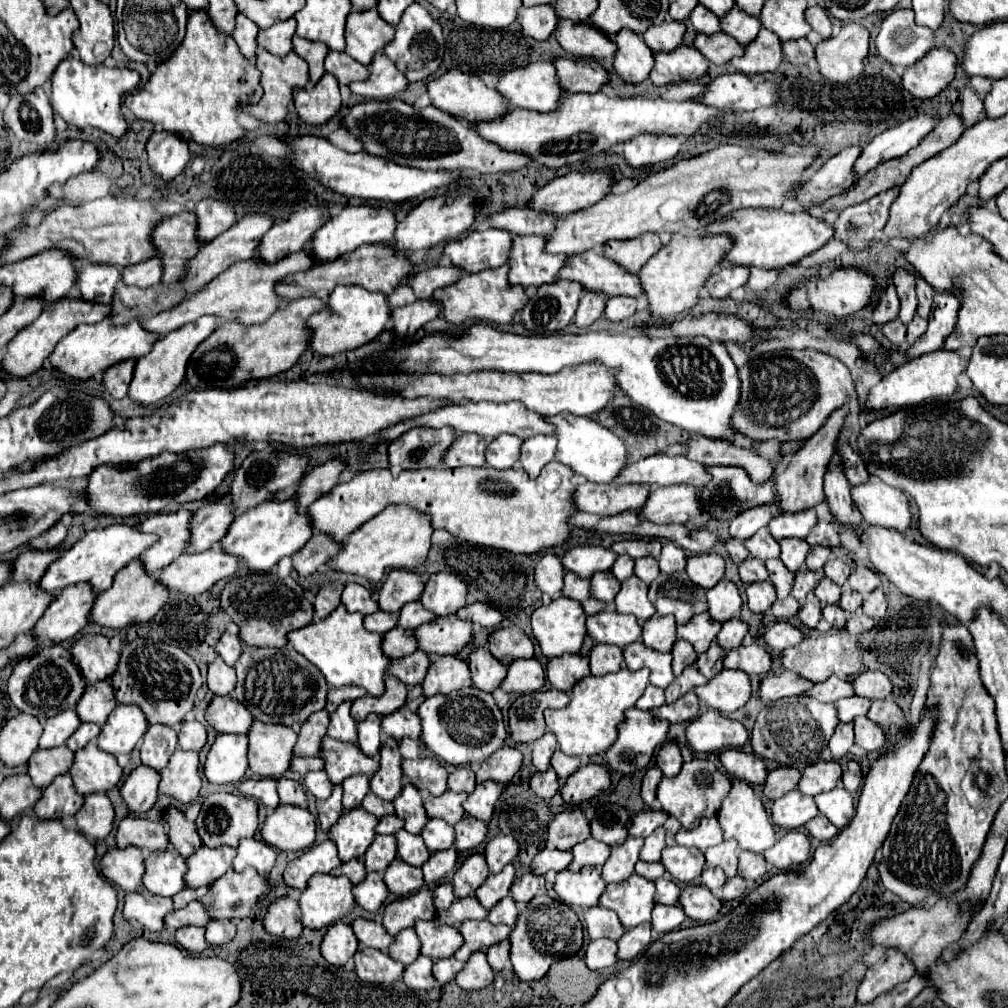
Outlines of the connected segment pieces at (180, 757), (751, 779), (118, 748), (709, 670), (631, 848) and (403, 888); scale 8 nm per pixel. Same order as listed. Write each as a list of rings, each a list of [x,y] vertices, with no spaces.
[[[177,748],[171,758],[169,764],[159,772],[161,774],[161,782],[159,782],[159,792],[173,796],[175,800],[189,804],[199,796],[199,788],[201,788],[201,776],[197,772],[197,752],[185,752],[181,748]]]
[[[729,748],[729,750],[723,750],[719,754],[719,760],[721,760],[723,768],[733,778],[745,780],[745,782],[755,784],[755,786],[763,786],[767,770],[765,770],[765,764],[759,756],[747,754],[747,752],[737,750],[737,748]]]
[[[117,704],[117,708],[109,714],[107,722],[101,726],[97,746],[113,756],[129,754],[139,738],[145,734],[147,726],[149,724],[145,720],[145,714],[137,706]]]
[[[713,642],[707,652],[699,654],[699,658],[695,662],[695,668],[705,678],[713,678],[715,674],[719,674],[723,670],[723,658],[725,658],[725,650],[717,642]]]
[[[629,836],[623,844],[611,848],[609,860],[601,868],[601,876],[605,882],[621,882],[627,880],[633,874],[633,866],[639,860],[639,850],[641,850],[643,838],[633,838]]]
[[[399,856],[387,866],[383,882],[387,884],[391,894],[405,896],[409,892],[417,892],[425,882],[421,876],[421,868],[413,868],[411,864],[405,864]]]

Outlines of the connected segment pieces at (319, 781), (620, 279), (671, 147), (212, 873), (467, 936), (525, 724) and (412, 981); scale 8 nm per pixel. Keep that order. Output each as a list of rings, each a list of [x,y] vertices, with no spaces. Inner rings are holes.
[[[319,770],[319,772],[307,772],[305,774],[305,778],[303,778],[303,782],[305,782],[305,788],[317,798],[317,800],[325,800],[327,796],[329,796],[329,792],[331,792],[331,782],[329,782],[329,778],[325,776],[325,772],[323,770]]]
[[[587,250],[583,254],[571,256],[565,268],[559,272],[557,280],[573,280],[583,284],[587,290],[603,292],[607,298],[611,296],[643,296],[643,286],[637,274],[627,272],[623,266],[605,258],[595,250]]]
[[[639,134],[625,142],[625,160],[631,166],[651,166],[681,152],[681,140],[669,134]]]
[[[231,846],[197,848],[197,852],[193,852],[189,858],[185,858],[185,862],[187,862],[185,884],[189,888],[209,886],[213,880],[217,880],[231,868],[233,856],[235,856],[235,848],[231,848]]]
[[[467,920],[461,924],[459,934],[463,936],[463,946],[453,954],[453,958],[465,962],[475,950],[487,950],[489,946],[505,940],[511,928],[507,924],[491,924],[489,920]]]
[[[545,690],[521,694],[509,708],[509,730],[517,744],[529,744],[545,734],[543,710],[545,708],[565,708],[569,696],[561,690]]]
[[[419,956],[413,964],[409,964],[403,972],[403,982],[411,988],[411,990],[427,990],[435,986],[433,974],[431,974],[431,966],[433,962],[427,956]]]

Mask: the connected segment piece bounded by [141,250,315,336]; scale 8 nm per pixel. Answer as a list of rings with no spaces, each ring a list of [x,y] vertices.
[[[305,250],[289,254],[283,260],[277,260],[273,264],[265,262],[265,260],[259,260],[257,256],[251,258],[251,260],[235,262],[225,272],[215,276],[197,294],[185,298],[183,302],[179,302],[177,306],[173,306],[169,310],[159,312],[151,320],[143,320],[141,324],[145,324],[145,328],[149,328],[151,332],[161,332],[161,336],[165,336],[165,334],[201,318],[201,316],[205,316],[205,314],[217,314],[221,320],[241,320],[245,324],[265,322],[273,312],[279,310],[279,304],[281,304],[281,296],[277,296],[277,292],[275,292],[277,284],[281,284],[283,278],[287,278],[291,274],[309,270],[311,266],[315,266],[315,260]]]

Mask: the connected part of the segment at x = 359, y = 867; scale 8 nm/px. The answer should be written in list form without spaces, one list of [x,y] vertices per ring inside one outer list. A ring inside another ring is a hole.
[[[353,858],[353,860],[345,862],[345,864],[341,864],[339,868],[335,868],[333,872],[335,872],[335,874],[343,874],[343,876],[347,876],[353,884],[361,882],[361,880],[367,876],[365,866],[363,866],[363,858]]]

